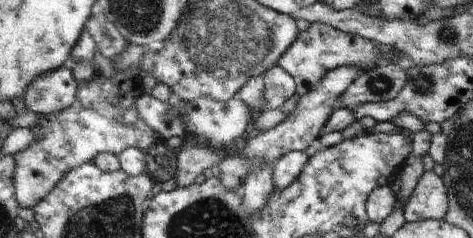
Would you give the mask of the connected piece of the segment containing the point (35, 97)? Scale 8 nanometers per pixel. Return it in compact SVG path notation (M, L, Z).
M70 66L47 72L27 86L23 96L26 107L41 114L59 114L77 101L79 83Z

